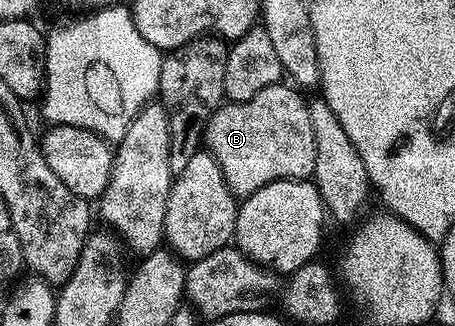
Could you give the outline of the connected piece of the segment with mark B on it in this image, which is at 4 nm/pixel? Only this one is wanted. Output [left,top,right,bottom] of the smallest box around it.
[206,83,314,199]

